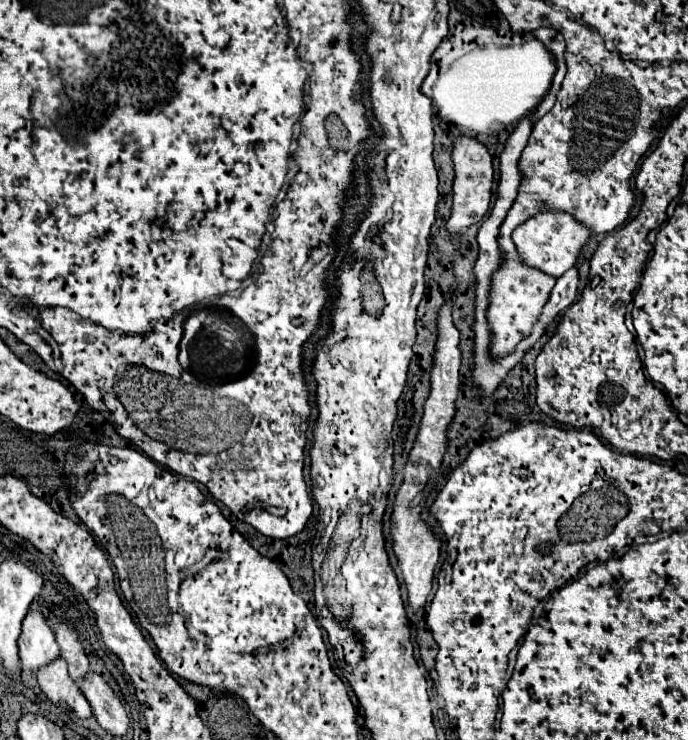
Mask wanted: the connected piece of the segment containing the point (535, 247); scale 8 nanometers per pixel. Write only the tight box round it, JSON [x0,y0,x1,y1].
[513,210,589,278]

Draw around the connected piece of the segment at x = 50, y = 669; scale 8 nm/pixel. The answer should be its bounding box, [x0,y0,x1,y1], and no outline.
[37,656,91,718]

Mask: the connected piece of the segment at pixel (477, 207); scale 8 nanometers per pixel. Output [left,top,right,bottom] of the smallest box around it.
[447,136,493,236]

